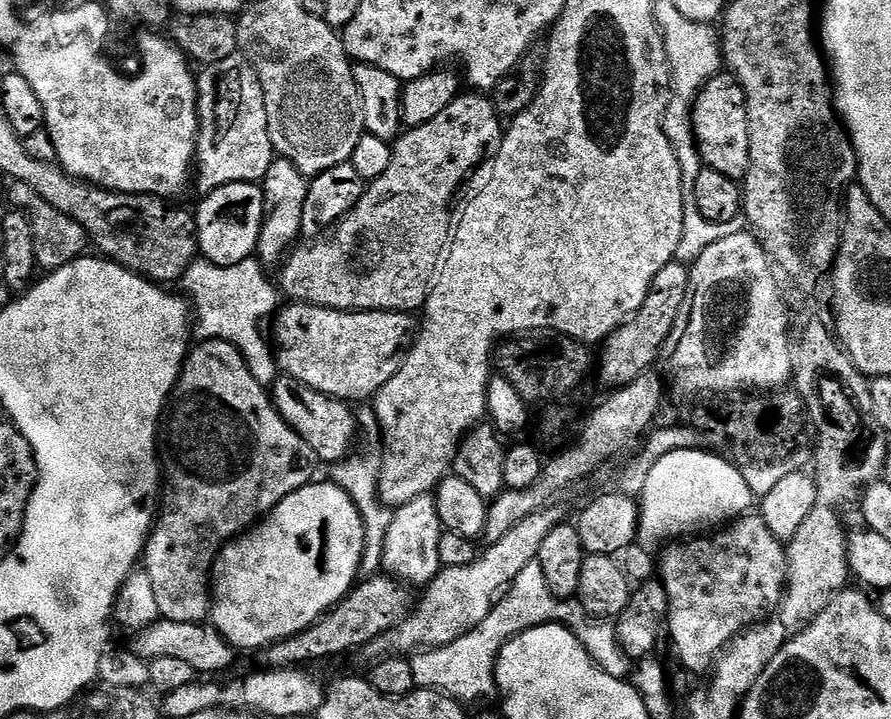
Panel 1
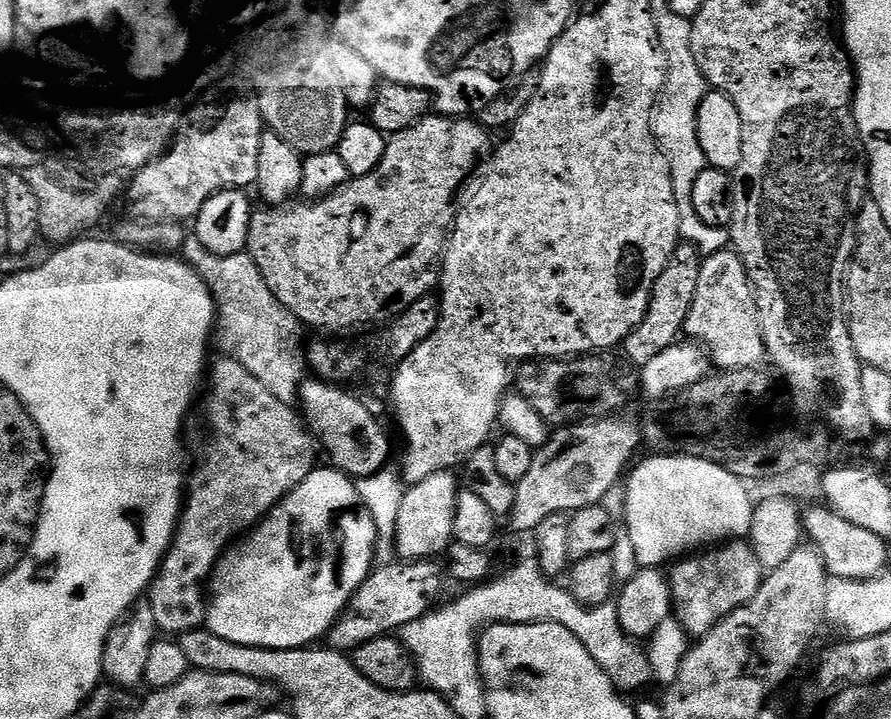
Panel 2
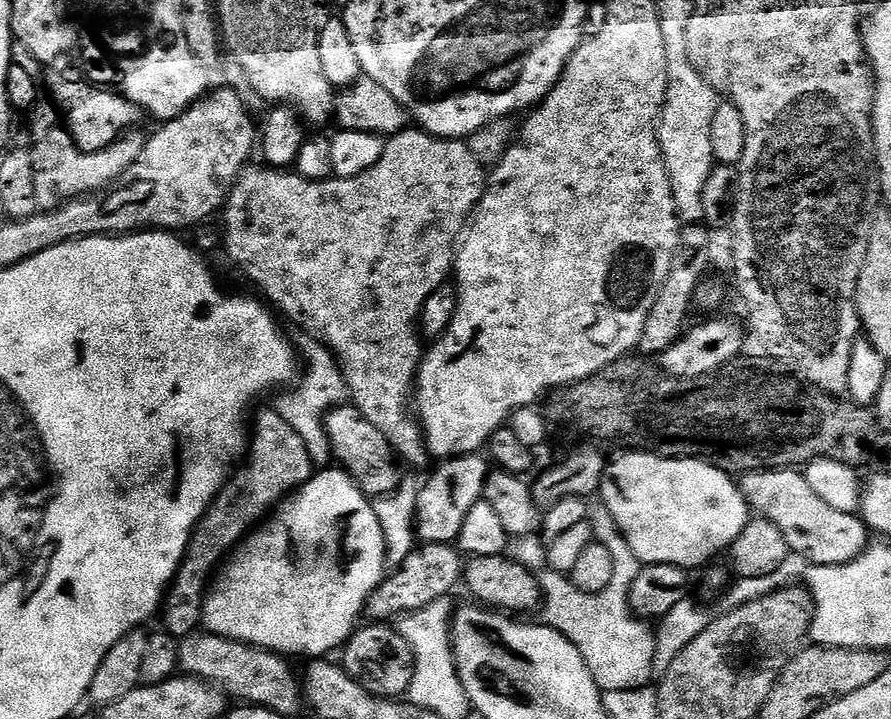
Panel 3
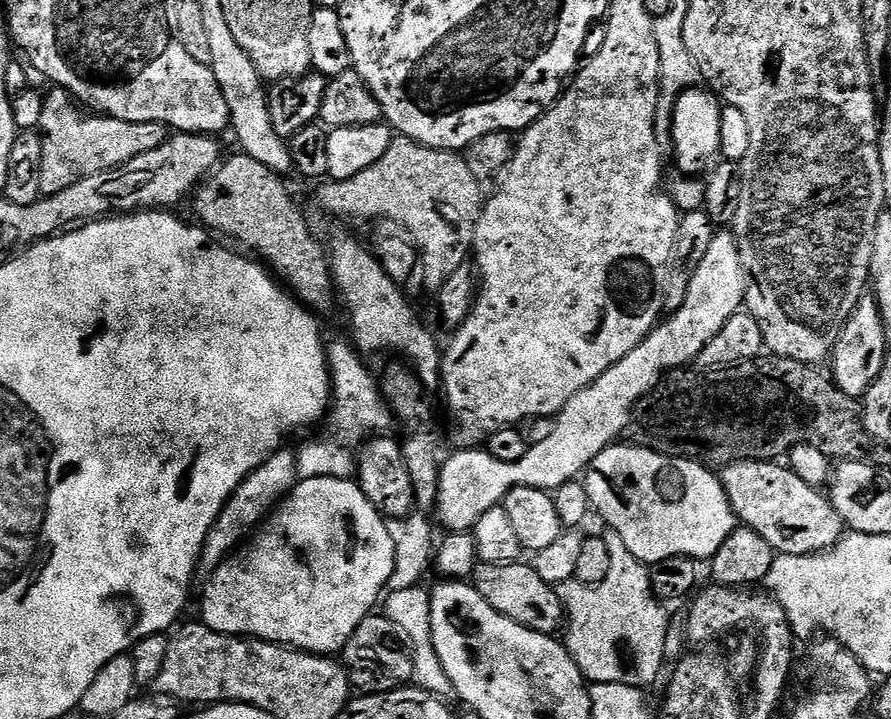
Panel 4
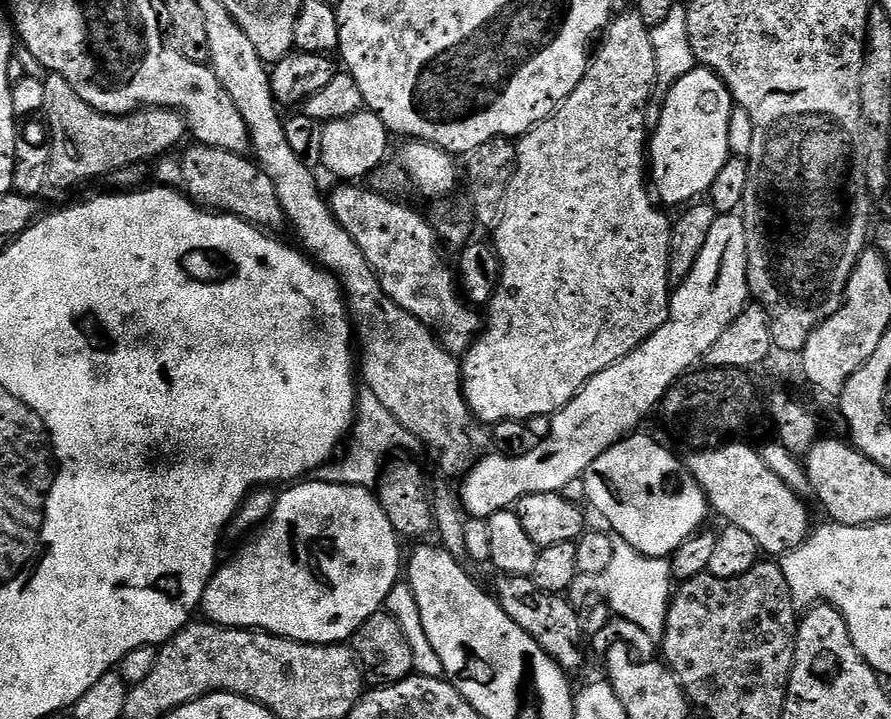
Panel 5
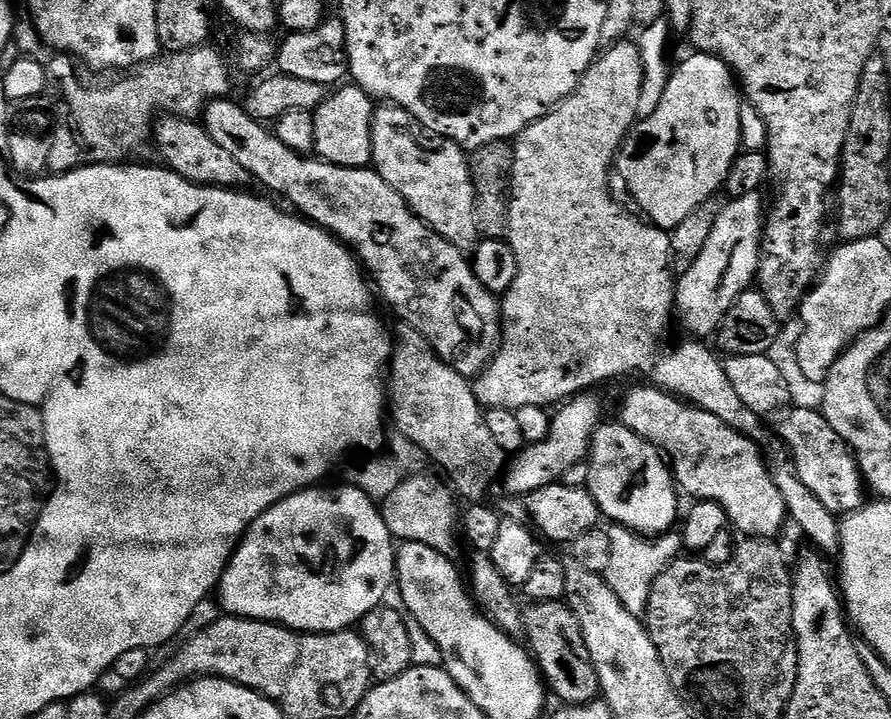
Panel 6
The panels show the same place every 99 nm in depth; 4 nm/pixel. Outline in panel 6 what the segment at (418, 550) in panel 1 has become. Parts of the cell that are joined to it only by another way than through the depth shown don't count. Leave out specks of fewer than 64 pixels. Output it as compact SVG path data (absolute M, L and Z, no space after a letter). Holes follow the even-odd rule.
M755 192L746 194L746 198L729 199L725 203L722 214L718 214L718 222L714 222L714 230L711 232L706 246L702 246L702 254L698 254L694 266L690 266L690 270L686 270L679 277L674 308L678 313L678 320L684 323L685 330L692 335L689 337L708 338L719 332L720 323L726 318L730 306L734 306L736 299L753 287L758 276L760 241L764 238L766 223L766 200L764 204L762 197L760 192ZM596 394L573 396L559 409L560 413L552 416L552 432L547 440L540 444L529 443L524 451L507 465L503 473L504 488L512 498L523 498L542 486L557 483L576 463L587 461L592 447L592 438L602 423L600 400Z

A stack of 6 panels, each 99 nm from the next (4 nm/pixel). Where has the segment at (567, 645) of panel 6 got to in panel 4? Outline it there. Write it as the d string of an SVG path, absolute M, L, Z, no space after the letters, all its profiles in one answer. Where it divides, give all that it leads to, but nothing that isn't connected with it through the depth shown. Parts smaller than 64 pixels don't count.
M517 562L514 564L482 564L477 563L474 574L470 578L473 588L506 618L518 622L518 626L526 626L535 632L547 636L556 636L559 628L566 624L566 613L562 598L557 592L557 585L542 582L538 578L535 567L531 563Z

